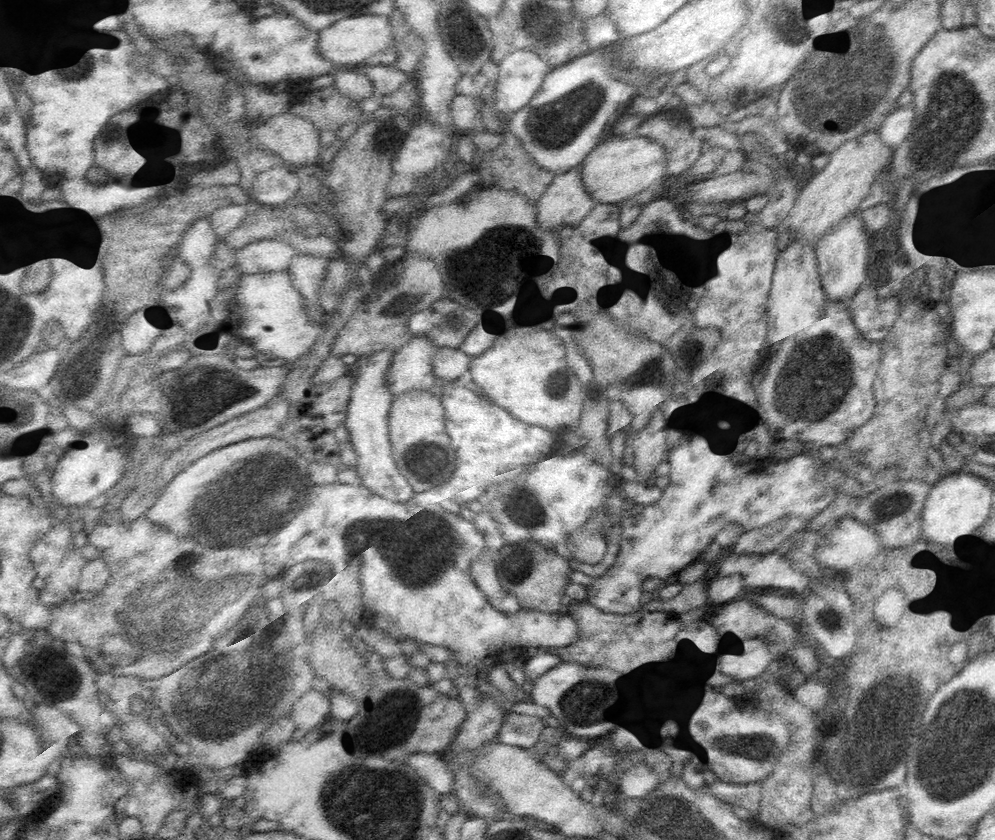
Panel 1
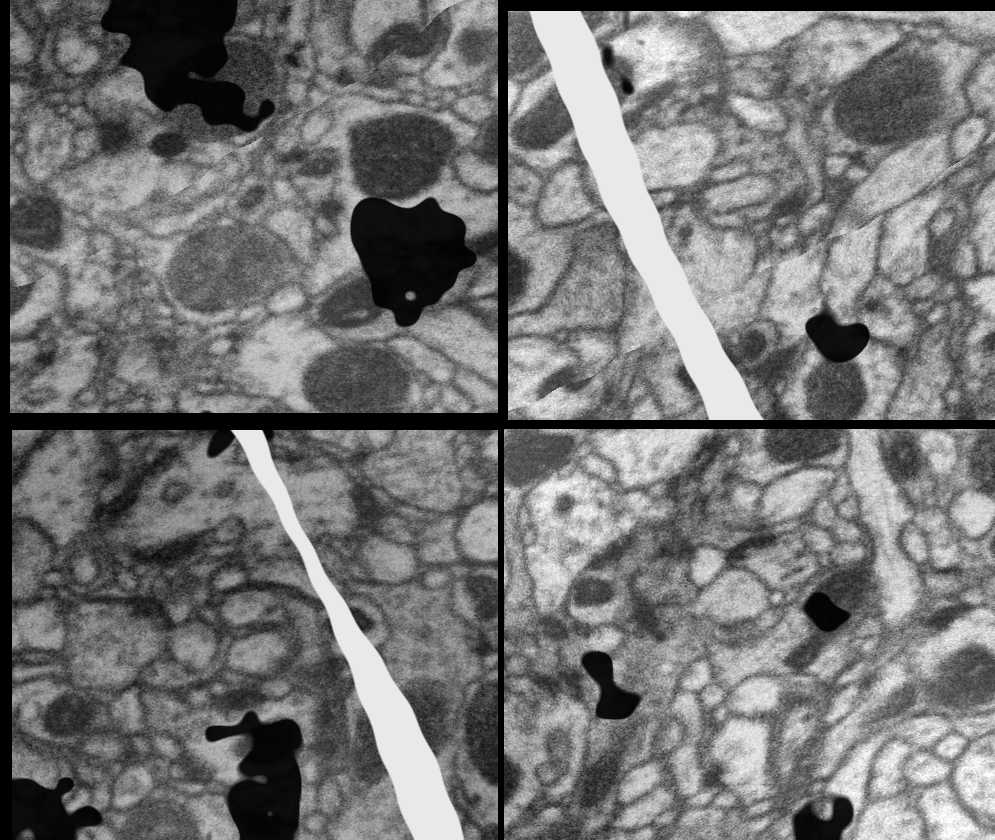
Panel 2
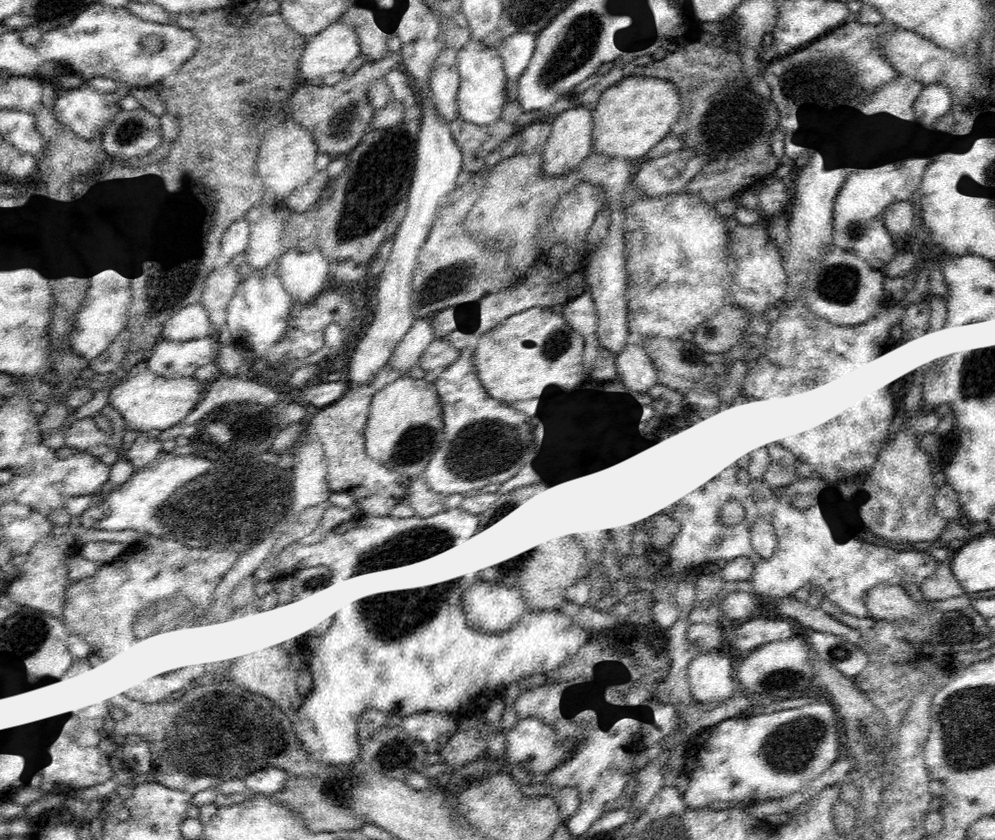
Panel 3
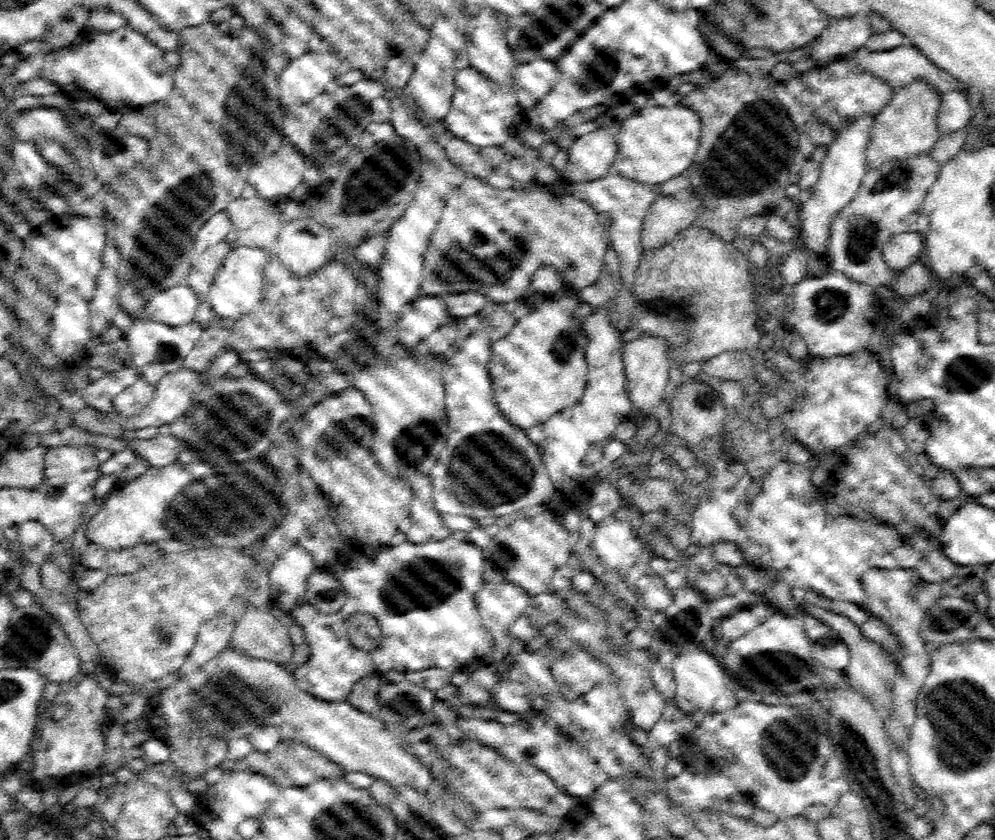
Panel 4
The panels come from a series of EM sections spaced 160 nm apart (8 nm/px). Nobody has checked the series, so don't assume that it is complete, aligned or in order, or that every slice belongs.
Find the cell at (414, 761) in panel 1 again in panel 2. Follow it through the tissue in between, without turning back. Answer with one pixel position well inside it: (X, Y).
(426, 360)

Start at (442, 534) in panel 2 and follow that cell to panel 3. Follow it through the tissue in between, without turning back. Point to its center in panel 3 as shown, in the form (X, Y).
(940, 586)

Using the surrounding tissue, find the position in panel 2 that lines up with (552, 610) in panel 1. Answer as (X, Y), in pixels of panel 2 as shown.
(28, 605)

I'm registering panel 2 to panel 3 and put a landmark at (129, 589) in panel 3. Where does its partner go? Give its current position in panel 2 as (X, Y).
(131, 177)

